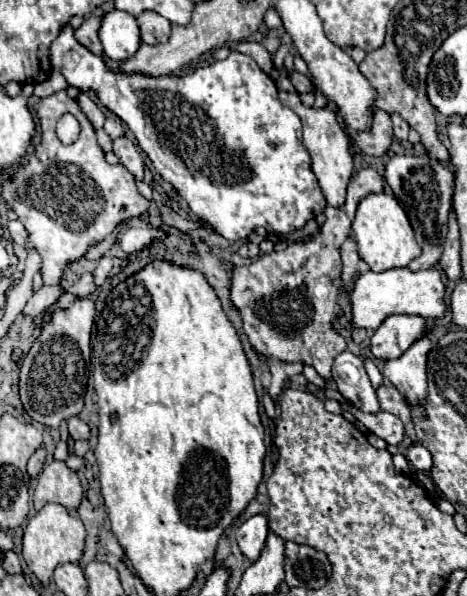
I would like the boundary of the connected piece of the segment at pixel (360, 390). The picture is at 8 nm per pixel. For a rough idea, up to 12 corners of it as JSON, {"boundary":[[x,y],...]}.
{"boundary":[[342,351],[332,367],[338,391],[364,413],[378,413],[364,359]]}

